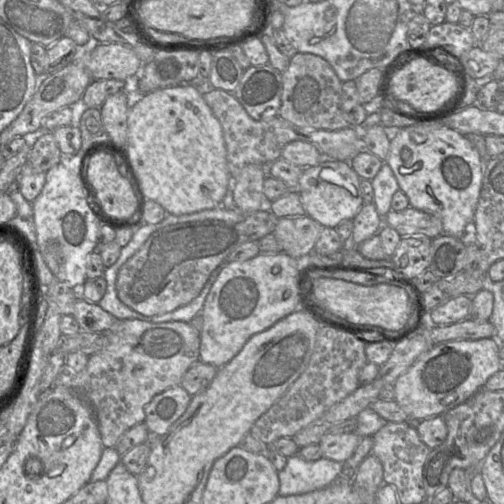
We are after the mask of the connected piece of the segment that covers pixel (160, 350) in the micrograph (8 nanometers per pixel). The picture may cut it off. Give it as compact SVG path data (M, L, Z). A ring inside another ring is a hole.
M128 319L116 322L105 336L106 345L89 357L84 370L75 372L69 370L65 364L53 386L65 386L83 398L94 413L104 448L115 448L126 431L145 421L145 406L152 398L168 388L180 385L186 371L199 360L200 334L187 322L156 324Z

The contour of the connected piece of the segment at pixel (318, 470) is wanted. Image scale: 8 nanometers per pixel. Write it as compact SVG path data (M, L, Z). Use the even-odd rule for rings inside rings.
M299 454L287 457L285 467L278 471L281 496L298 495L322 489L334 483L340 475L342 463L321 457L308 461Z

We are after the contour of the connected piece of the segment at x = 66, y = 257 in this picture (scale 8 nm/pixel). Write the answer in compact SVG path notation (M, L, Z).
M62 163L53 166L45 173L45 184L31 205L37 245L44 262L59 281L78 290L86 281L87 260L90 254L96 251L101 227L87 204L86 193L78 175L72 174Z

